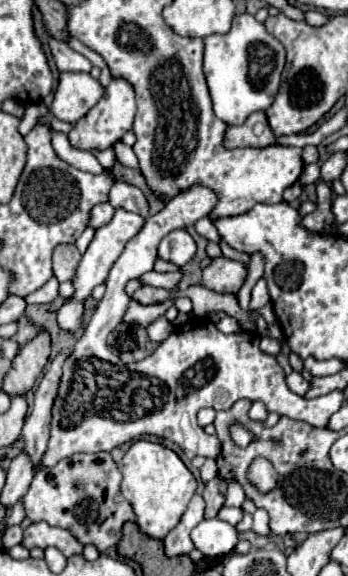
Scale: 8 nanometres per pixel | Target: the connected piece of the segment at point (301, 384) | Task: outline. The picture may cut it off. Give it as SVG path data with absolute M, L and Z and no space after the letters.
M292 373L292 375L288 375L286 377L286 381L288 381L288 387L292 389L292 391L296 391L298 395L306 395L306 391L308 391L308 387L310 387L310 383L300 375L300 373Z

